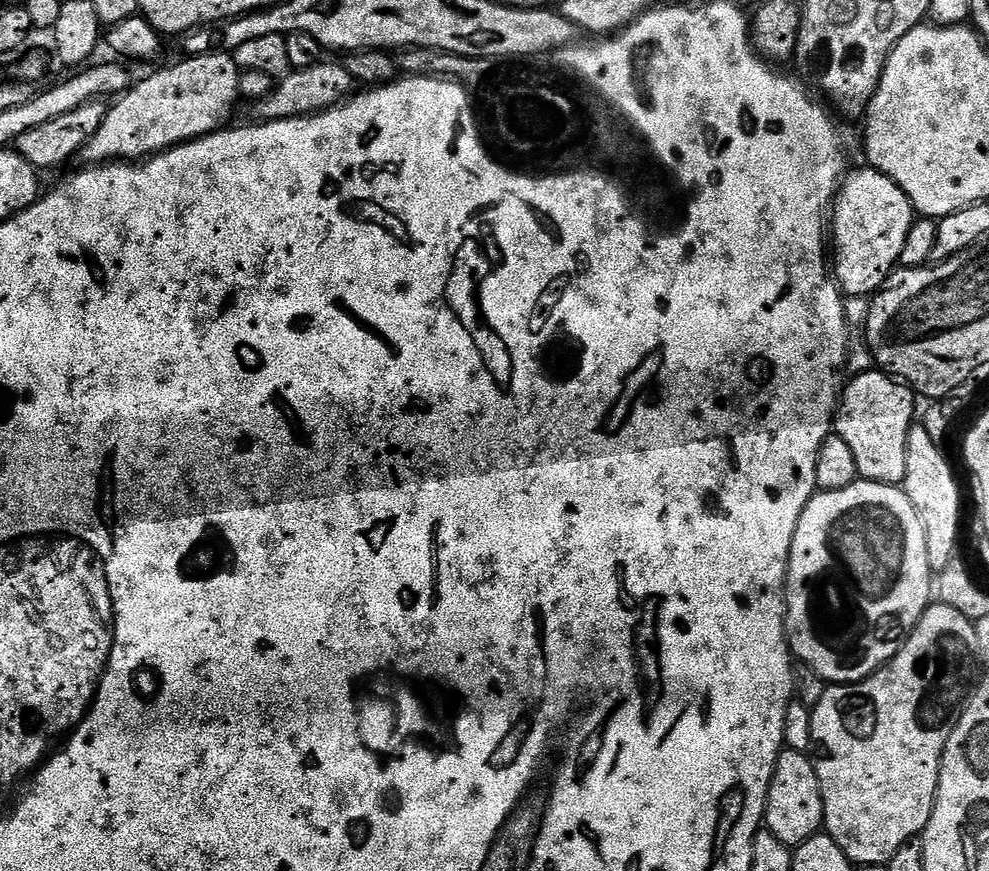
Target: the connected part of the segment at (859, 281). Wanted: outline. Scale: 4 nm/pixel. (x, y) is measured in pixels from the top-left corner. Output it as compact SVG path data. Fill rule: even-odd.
M871 166L863 167L857 172L849 171L841 180L830 209L830 248L836 251L836 257L830 260L830 272L837 288L848 298L871 297L884 285L885 278L899 265L902 242L906 240L906 234L910 234L914 219L914 209L908 195L886 174Z

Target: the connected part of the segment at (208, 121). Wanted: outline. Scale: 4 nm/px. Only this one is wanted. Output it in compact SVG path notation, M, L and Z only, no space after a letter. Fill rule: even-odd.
M211 52L180 58L177 64L160 68L137 84L135 81L113 103L117 104L107 109L98 134L94 134L94 138L84 147L83 163L99 166L121 158L128 162L140 162L159 156L177 144L201 140L203 136L221 131L229 123L227 120L236 108L236 100L241 99L241 71L232 54Z

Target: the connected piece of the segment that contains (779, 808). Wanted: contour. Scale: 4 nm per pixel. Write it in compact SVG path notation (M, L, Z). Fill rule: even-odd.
M781 751L772 770L768 793L764 801L763 823L783 844L795 846L821 831L824 823L824 803L813 761L802 752Z

